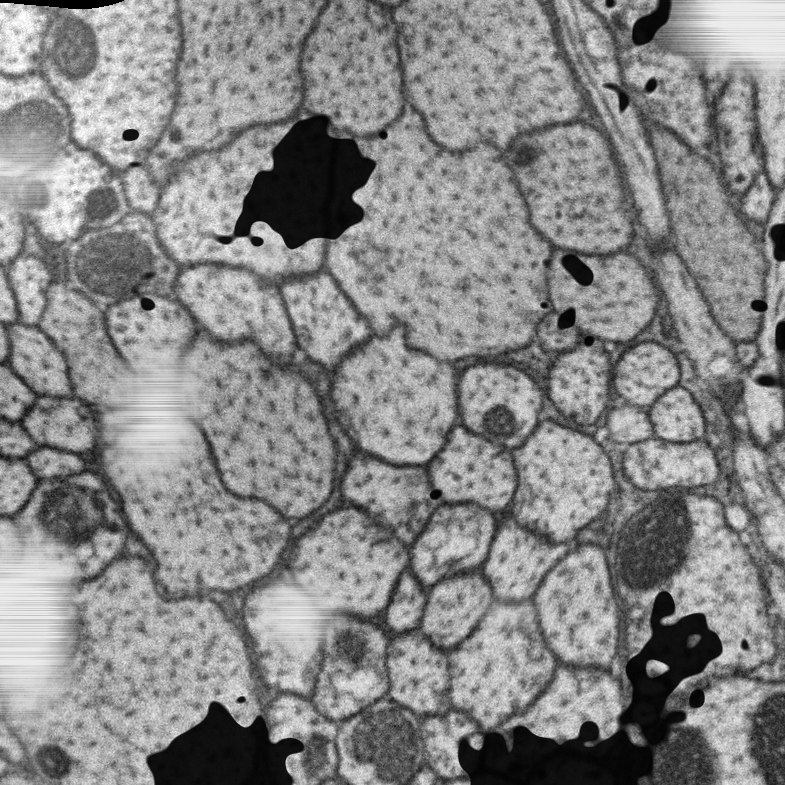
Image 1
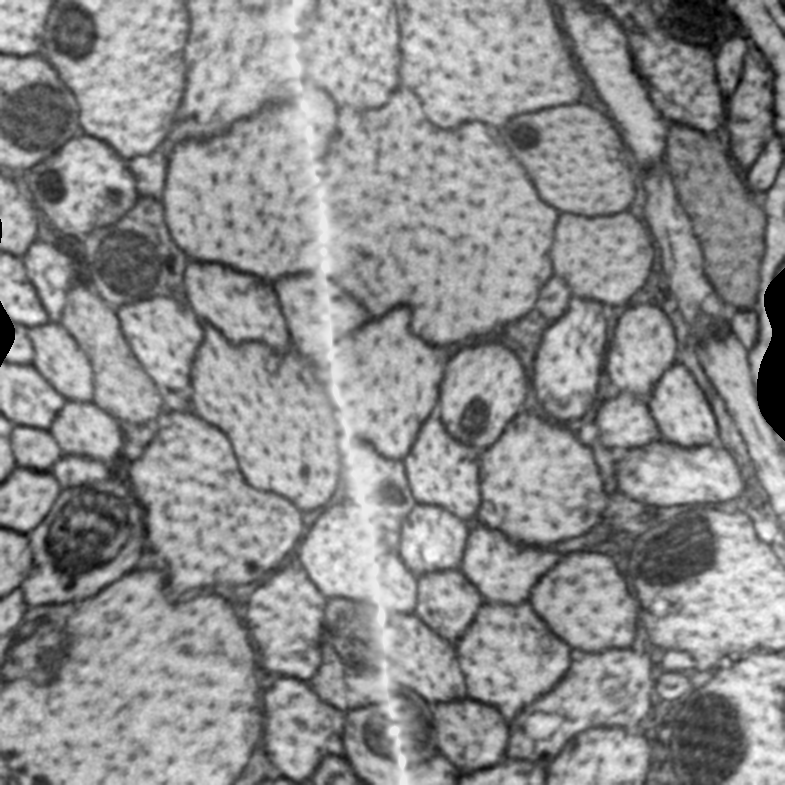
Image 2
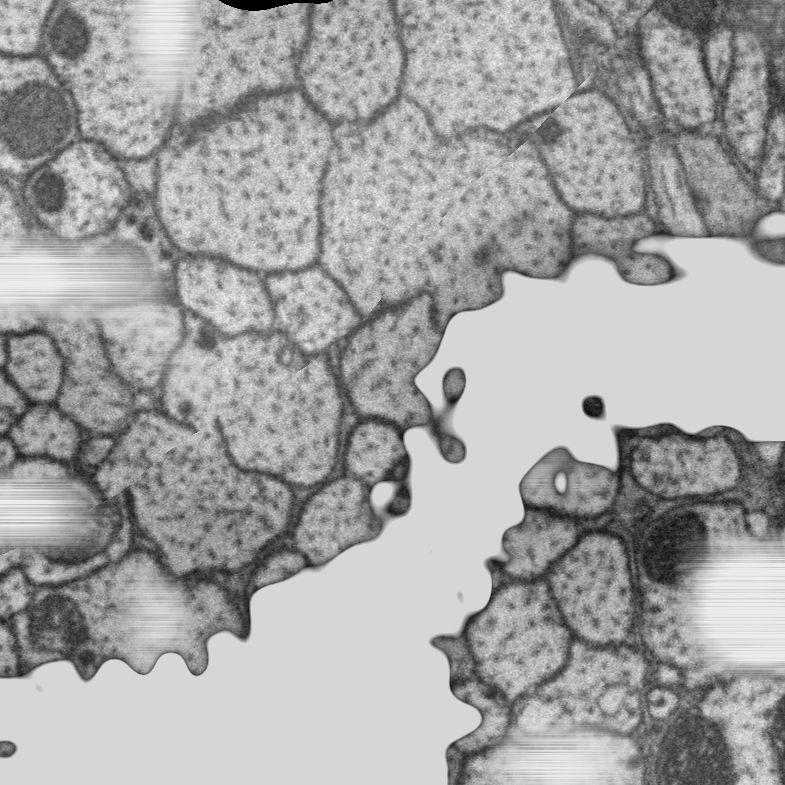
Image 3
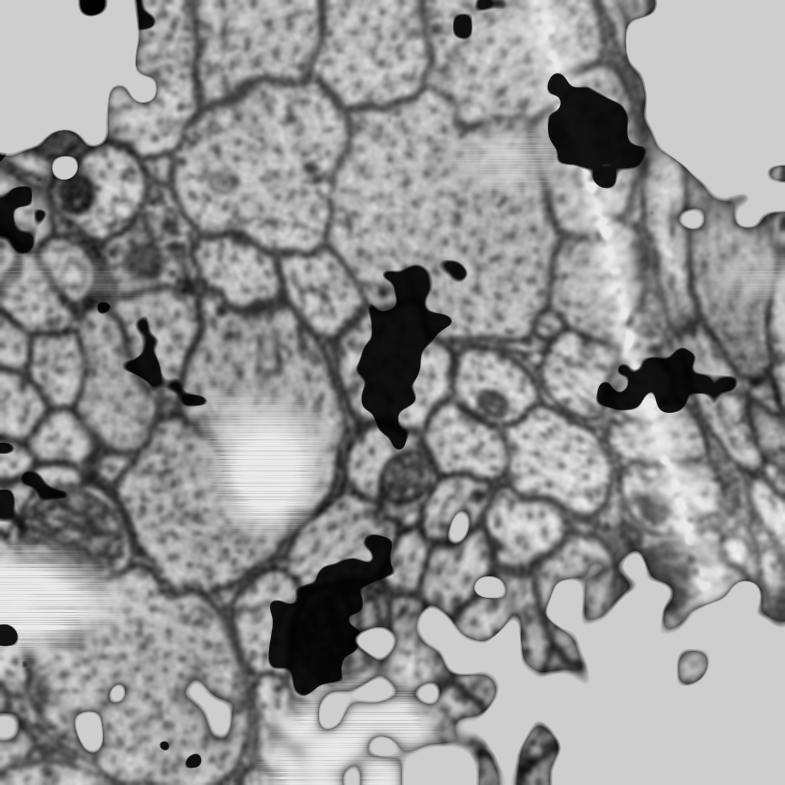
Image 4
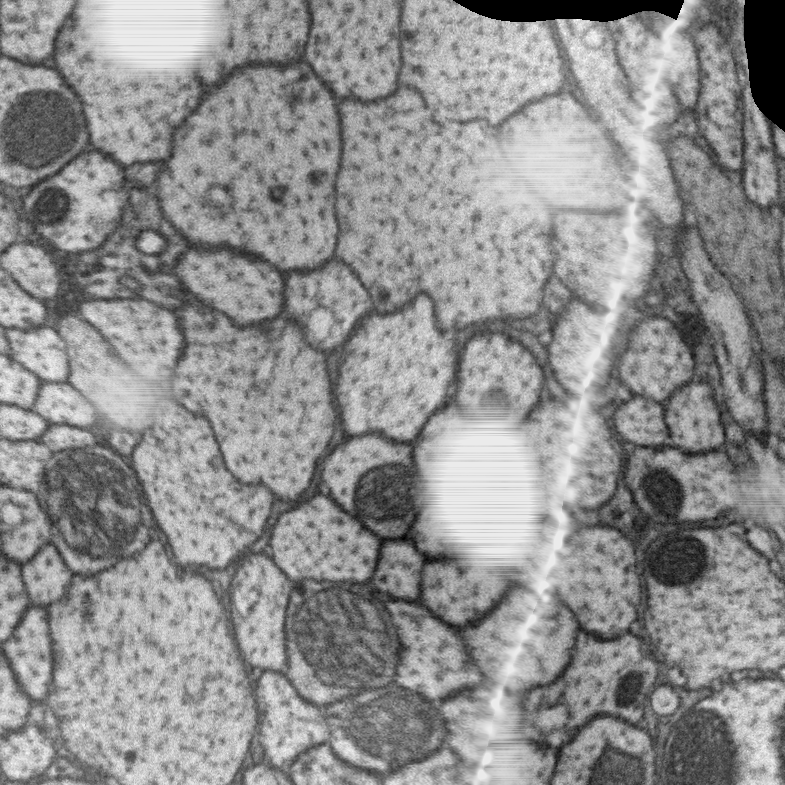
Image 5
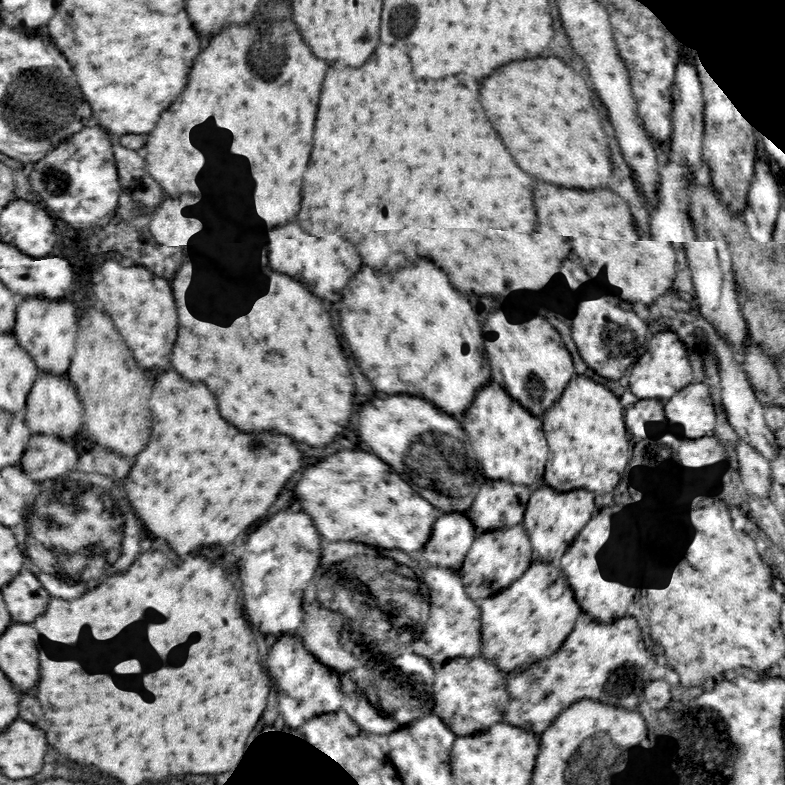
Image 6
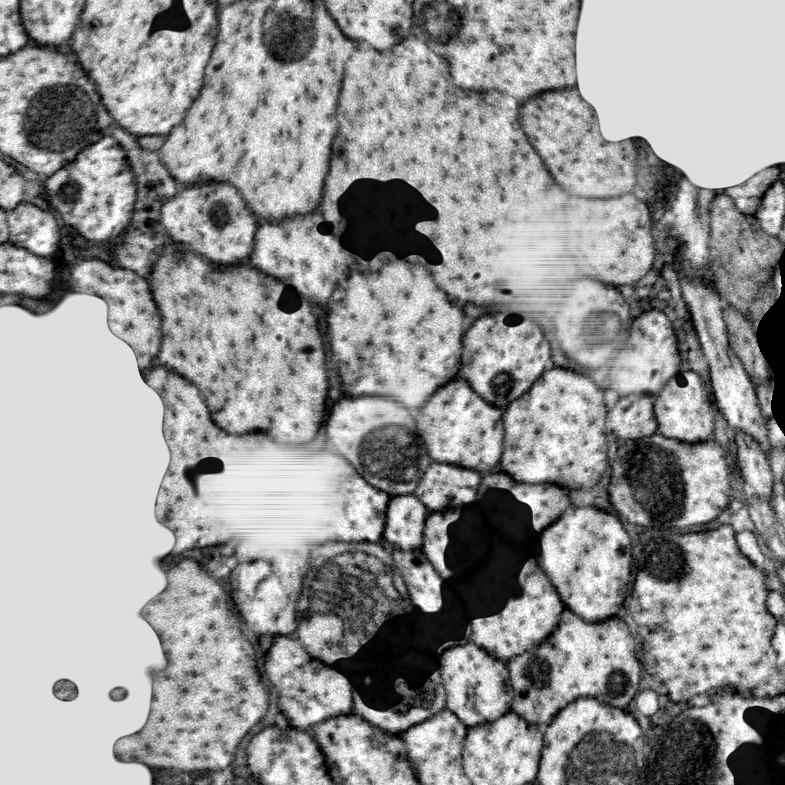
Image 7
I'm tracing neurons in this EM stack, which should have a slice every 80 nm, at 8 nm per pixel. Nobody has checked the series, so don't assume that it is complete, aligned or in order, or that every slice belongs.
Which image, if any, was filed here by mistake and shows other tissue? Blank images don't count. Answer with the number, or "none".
none

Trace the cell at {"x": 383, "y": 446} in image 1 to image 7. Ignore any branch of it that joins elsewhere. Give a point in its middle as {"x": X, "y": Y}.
{"x": 397, "y": 340}

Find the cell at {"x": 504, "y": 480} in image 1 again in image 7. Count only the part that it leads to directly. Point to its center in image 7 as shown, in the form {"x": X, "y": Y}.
{"x": 461, "y": 430}

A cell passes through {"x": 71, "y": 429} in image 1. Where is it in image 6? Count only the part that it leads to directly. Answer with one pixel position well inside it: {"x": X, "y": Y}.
{"x": 54, "y": 405}

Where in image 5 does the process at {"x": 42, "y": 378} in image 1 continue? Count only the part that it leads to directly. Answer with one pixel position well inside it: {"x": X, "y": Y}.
{"x": 41, "y": 351}

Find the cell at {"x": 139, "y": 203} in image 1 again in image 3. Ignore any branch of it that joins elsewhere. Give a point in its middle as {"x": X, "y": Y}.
{"x": 143, "y": 178}

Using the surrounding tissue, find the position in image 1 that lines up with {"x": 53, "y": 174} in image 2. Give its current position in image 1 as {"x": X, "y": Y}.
{"x": 44, "y": 184}

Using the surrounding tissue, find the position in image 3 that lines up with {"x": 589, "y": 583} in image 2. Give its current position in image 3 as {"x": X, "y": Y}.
{"x": 599, "y": 573}

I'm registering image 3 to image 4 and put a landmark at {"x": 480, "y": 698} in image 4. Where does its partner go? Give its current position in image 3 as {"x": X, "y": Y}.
{"x": 501, "y": 681}

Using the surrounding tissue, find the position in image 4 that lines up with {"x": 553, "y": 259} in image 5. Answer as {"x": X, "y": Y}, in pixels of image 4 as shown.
{"x": 550, "y": 285}

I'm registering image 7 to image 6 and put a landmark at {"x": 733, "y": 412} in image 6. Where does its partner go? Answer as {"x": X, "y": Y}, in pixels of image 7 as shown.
{"x": 730, "y": 410}

